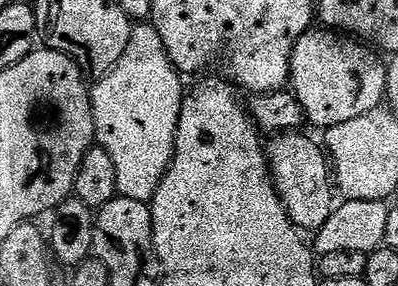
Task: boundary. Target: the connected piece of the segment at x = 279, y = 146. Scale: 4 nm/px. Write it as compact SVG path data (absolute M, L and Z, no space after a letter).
M303 131L281 132L270 140L265 152L271 167L271 178L275 181L275 189L289 219L300 231L318 231L325 227L325 219L329 219L336 207L337 193L333 188L333 169L324 146L306 137Z

